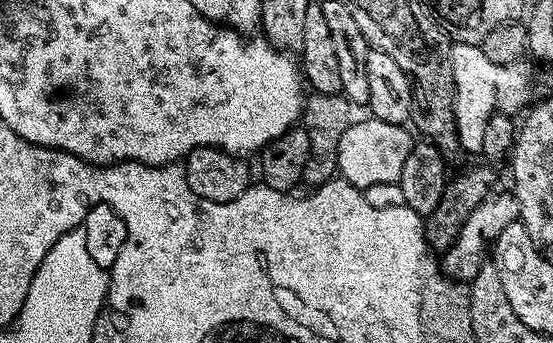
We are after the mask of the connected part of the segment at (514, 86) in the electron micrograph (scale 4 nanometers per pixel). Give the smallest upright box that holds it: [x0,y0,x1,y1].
[447,42,533,153]

